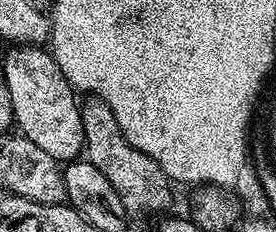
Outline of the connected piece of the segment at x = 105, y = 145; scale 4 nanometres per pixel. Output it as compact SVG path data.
M92 94L81 103L80 113L84 131L83 155L91 164L98 166L98 170L102 170L110 186L118 190L118 198L122 198L124 209L130 214L164 211L167 213L167 208L172 204L173 185L162 170L162 166L158 166L158 162L154 162L150 154L142 154L142 150L126 142L110 106L106 106L106 102L102 102L99 96Z

